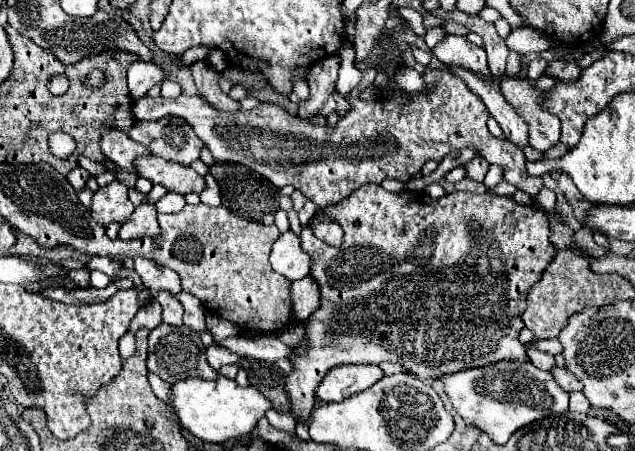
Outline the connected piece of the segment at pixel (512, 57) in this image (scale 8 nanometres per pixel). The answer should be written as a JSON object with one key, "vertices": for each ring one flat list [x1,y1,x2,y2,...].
{"vertices":[[509,51,505,74,510,76,510,78,518,78,517,76,519,76,521,69,521,57,522,55,514,51]]}

